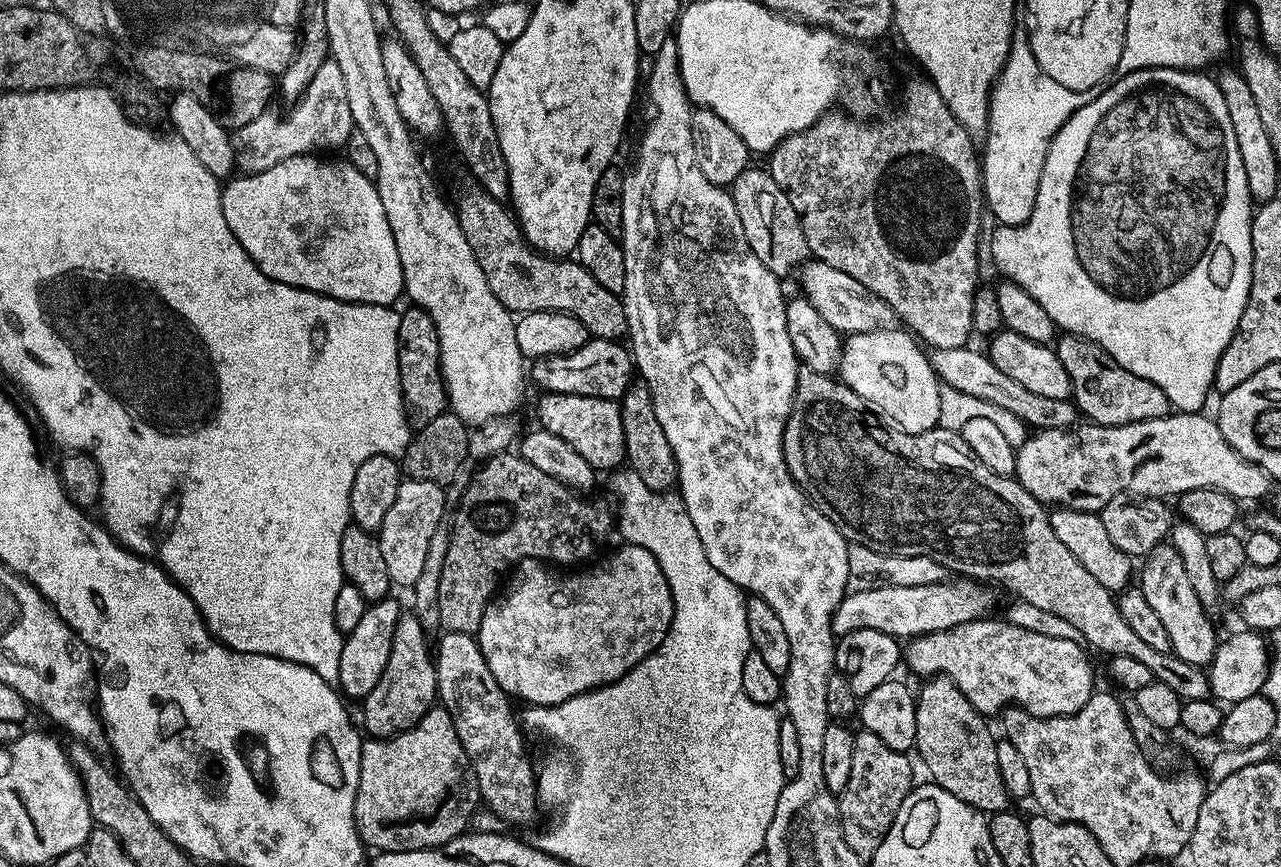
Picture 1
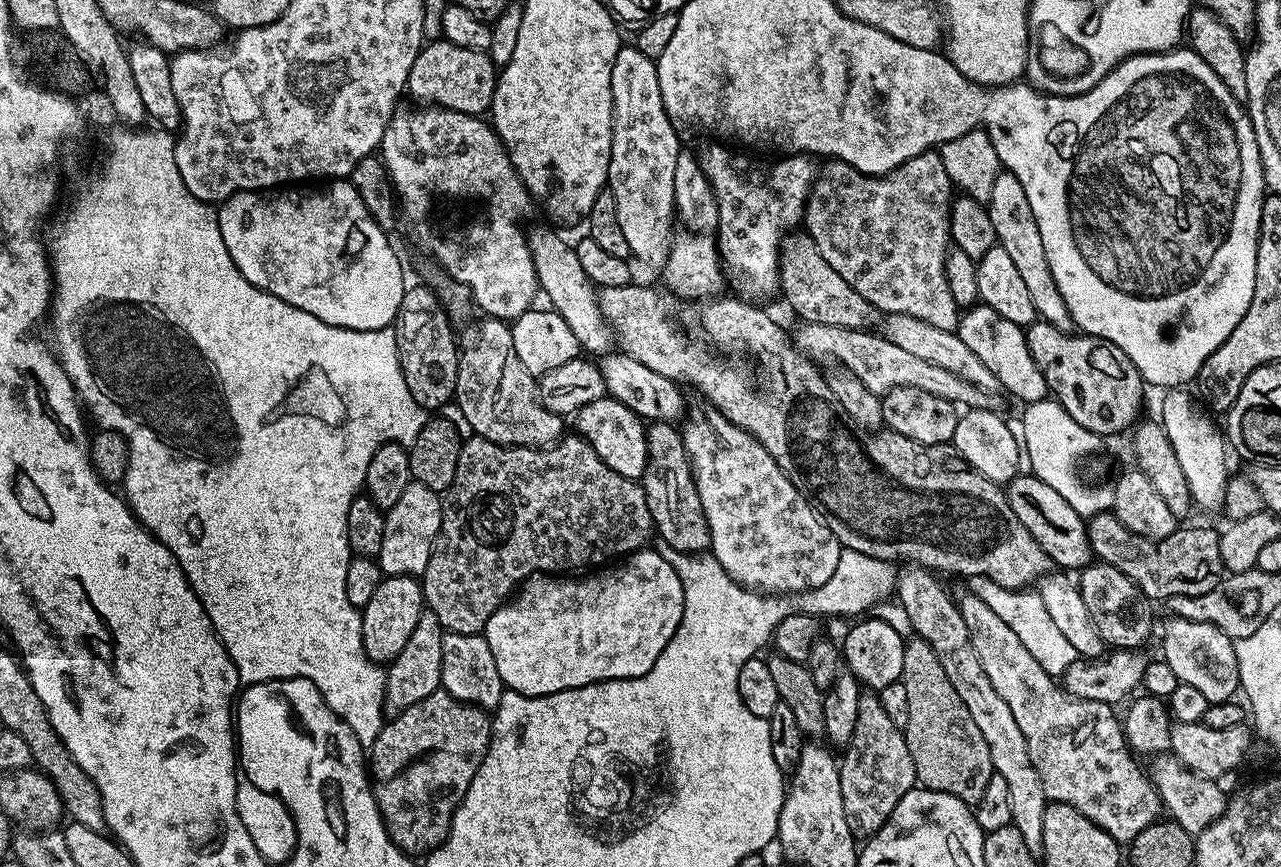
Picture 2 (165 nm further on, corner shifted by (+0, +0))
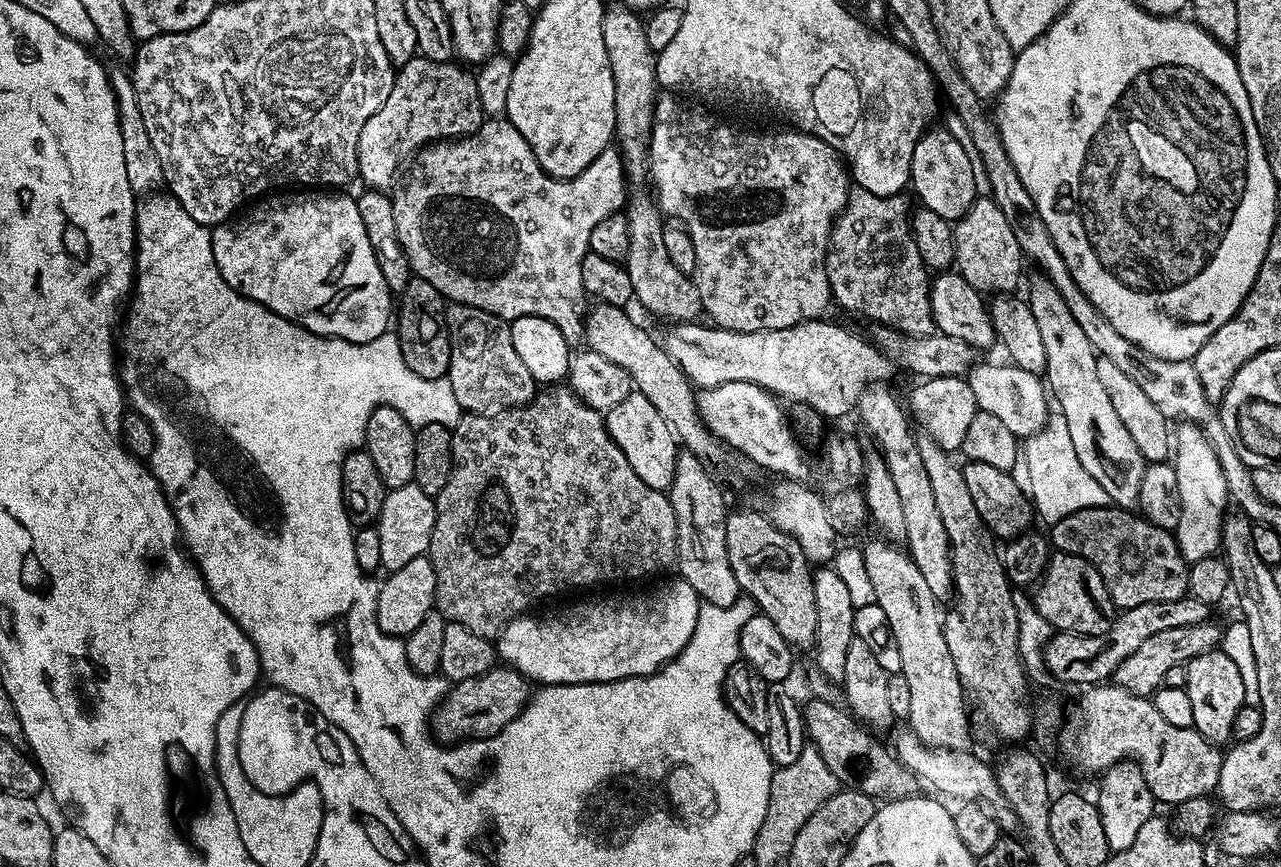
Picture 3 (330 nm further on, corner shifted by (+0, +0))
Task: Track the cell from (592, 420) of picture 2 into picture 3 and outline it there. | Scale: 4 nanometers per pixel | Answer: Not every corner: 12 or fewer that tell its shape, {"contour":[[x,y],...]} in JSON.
{"contour":[[635,390],[604,416],[634,474],[667,493],[678,441]]}

